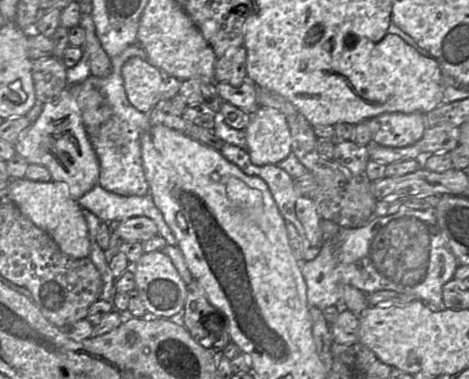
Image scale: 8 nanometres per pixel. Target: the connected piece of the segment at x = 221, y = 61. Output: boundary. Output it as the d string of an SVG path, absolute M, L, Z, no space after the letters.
M243 46L229 48L225 54L217 58L214 68L214 81L225 82L234 87L247 80L246 49Z

